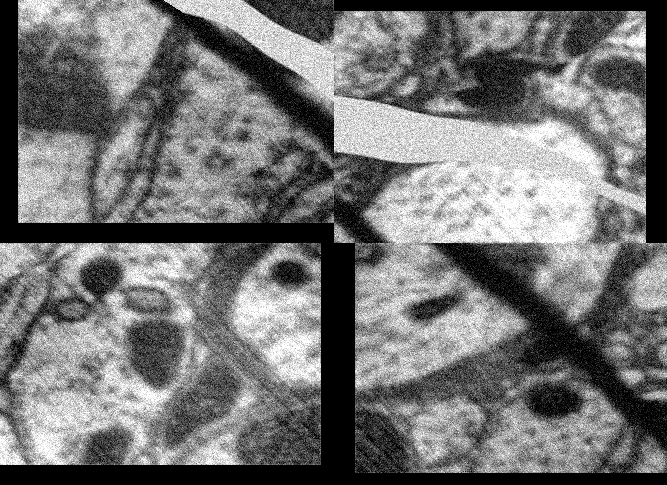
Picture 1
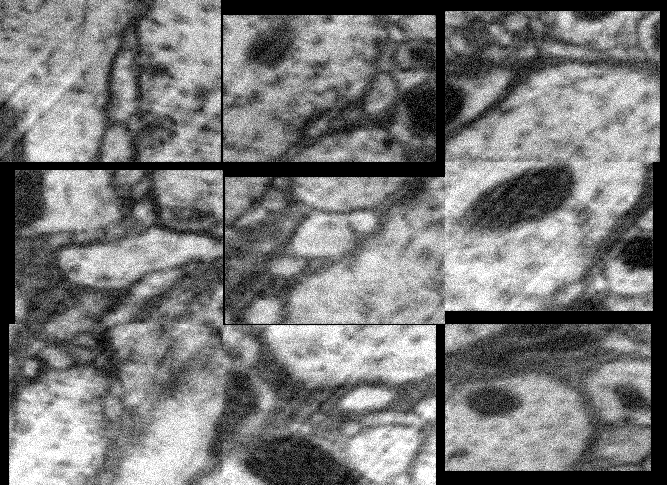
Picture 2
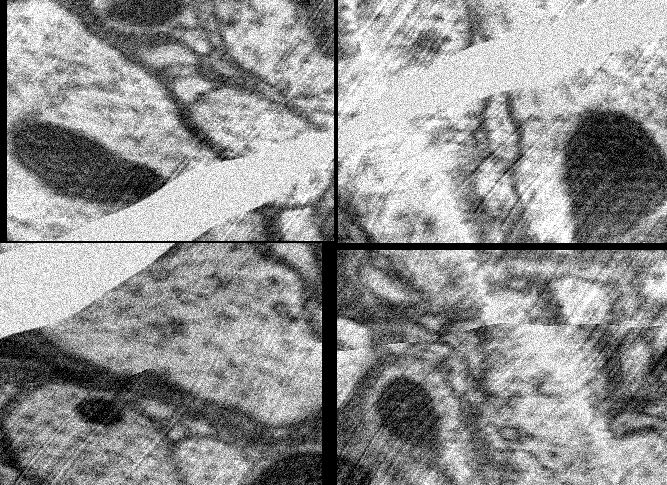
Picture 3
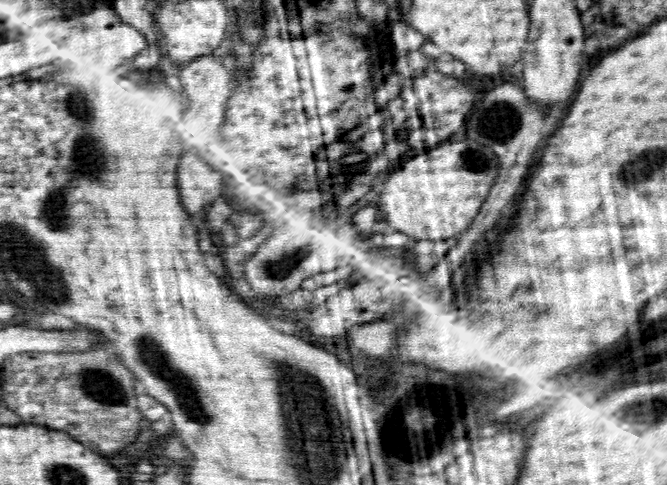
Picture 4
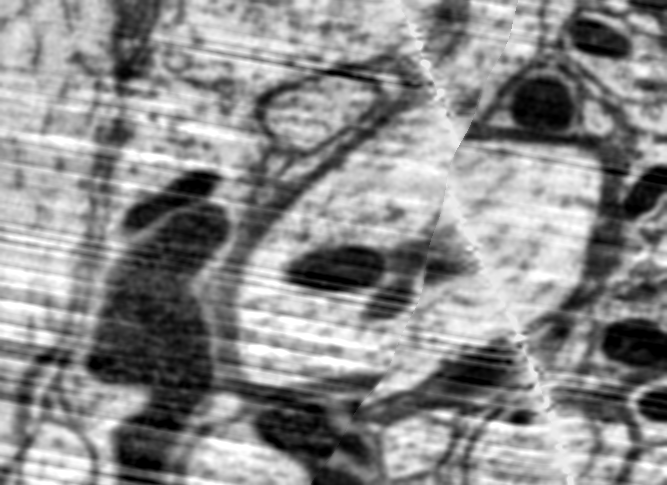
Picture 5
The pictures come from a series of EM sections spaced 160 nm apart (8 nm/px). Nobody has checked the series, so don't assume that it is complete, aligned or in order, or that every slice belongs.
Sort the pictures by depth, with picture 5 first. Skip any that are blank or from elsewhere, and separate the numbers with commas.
5, 1, 3, 2, 4

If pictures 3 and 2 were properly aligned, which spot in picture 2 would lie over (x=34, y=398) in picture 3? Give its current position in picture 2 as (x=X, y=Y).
(x=551, y=400)

